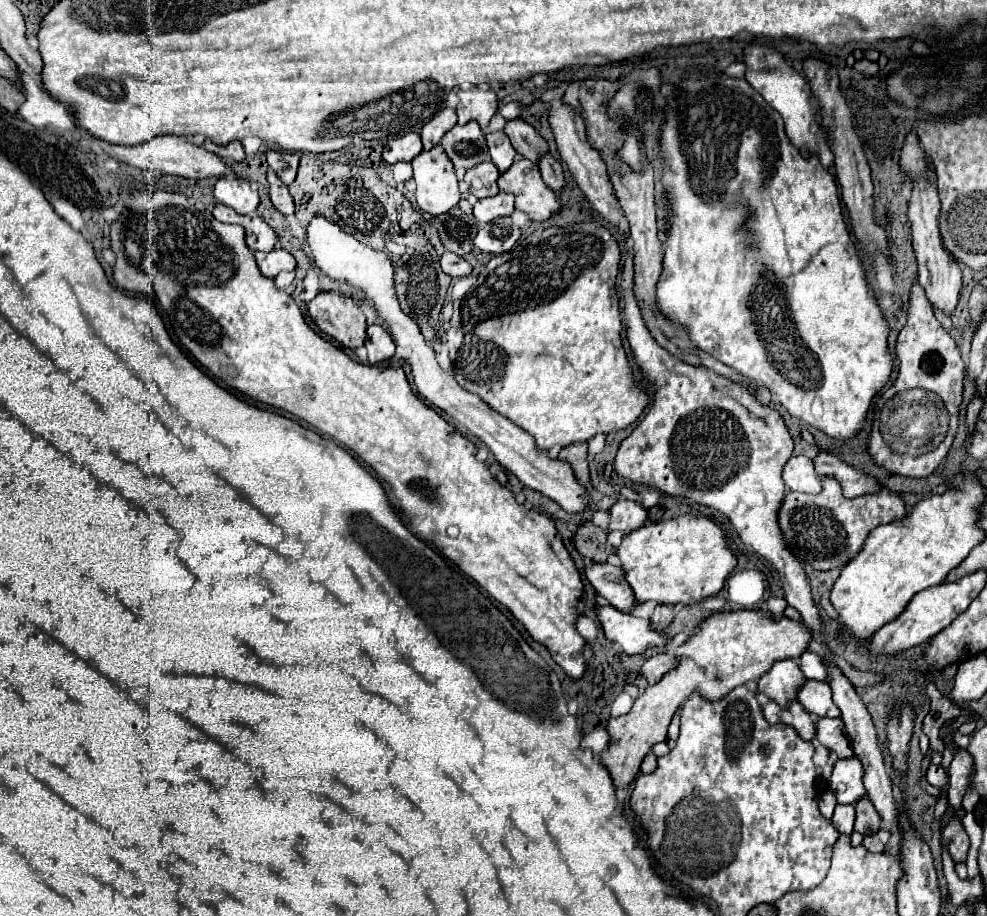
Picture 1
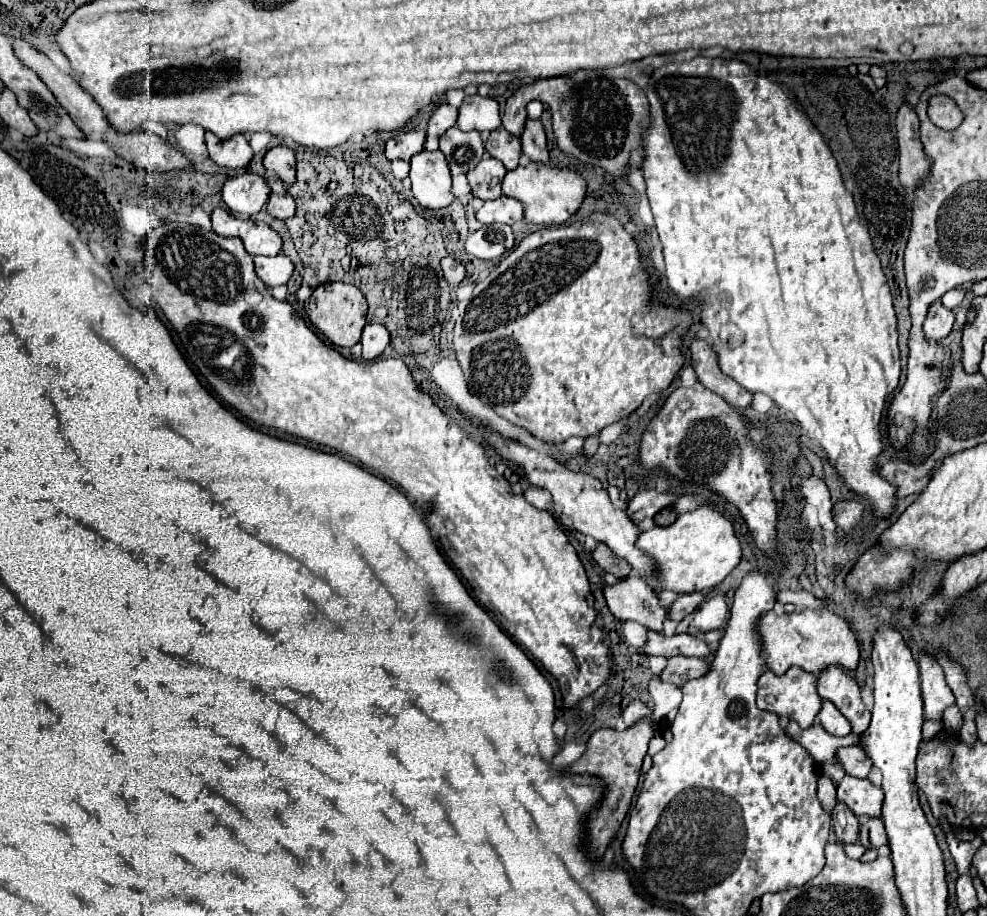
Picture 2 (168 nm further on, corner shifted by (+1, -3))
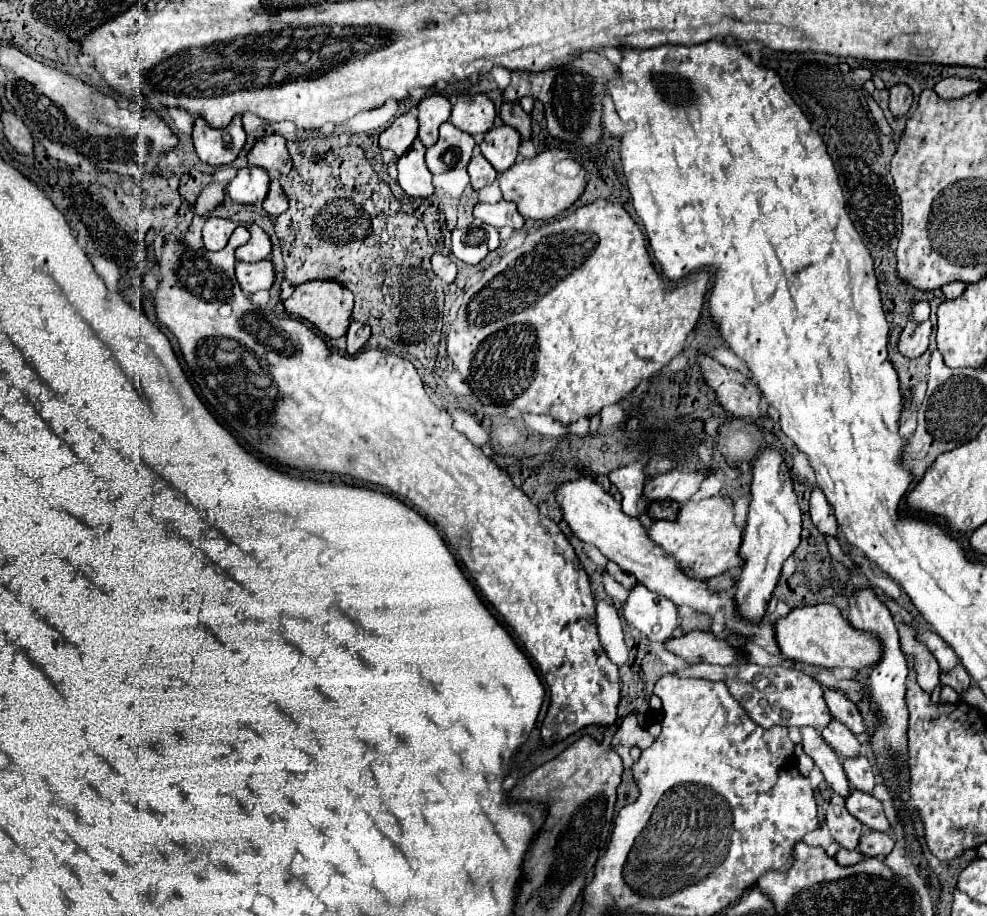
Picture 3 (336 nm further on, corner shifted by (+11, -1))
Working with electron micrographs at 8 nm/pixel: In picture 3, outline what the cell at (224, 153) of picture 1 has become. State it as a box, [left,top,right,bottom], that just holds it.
[193,117,245,167]

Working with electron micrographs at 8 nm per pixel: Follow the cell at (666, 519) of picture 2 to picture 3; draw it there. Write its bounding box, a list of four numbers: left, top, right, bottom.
[647,501,679,521]

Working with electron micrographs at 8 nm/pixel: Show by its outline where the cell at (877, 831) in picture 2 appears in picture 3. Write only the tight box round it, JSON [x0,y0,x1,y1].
[859,831,895,857]

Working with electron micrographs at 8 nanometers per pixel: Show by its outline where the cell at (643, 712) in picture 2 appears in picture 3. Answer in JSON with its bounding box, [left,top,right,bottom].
[613,713,655,751]

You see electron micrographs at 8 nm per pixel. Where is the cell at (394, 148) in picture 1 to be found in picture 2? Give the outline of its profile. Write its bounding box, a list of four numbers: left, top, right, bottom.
[385,127,425,161]

